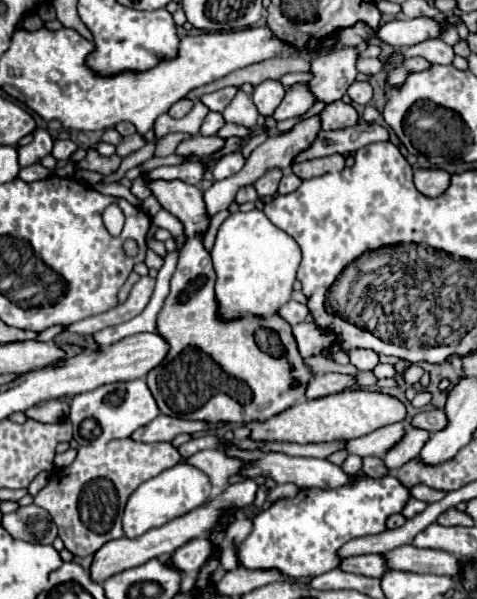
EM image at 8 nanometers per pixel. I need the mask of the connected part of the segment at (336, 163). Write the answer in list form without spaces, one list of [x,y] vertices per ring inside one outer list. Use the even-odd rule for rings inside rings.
[[[329,155],[329,157],[319,157],[319,159],[307,159],[301,163],[293,165],[293,173],[301,179],[313,179],[319,175],[325,175],[327,171],[341,171],[345,167],[343,155]]]

